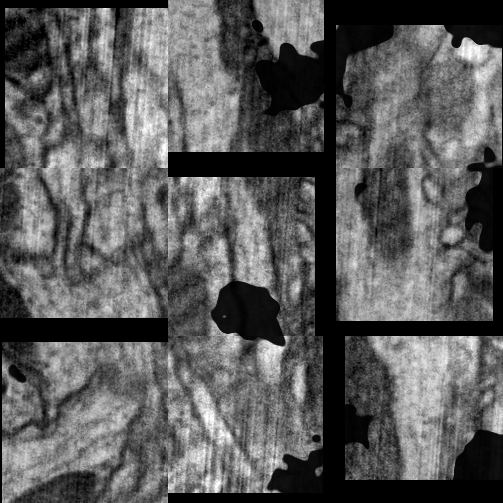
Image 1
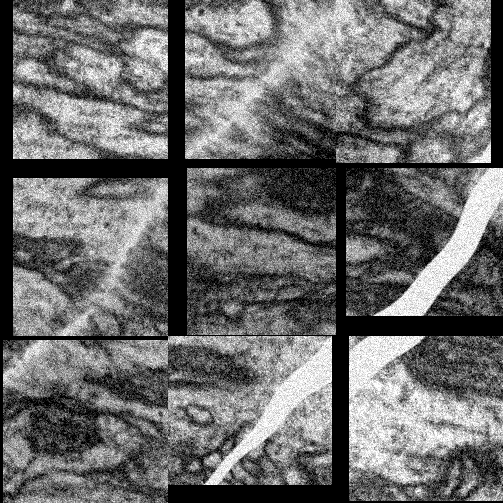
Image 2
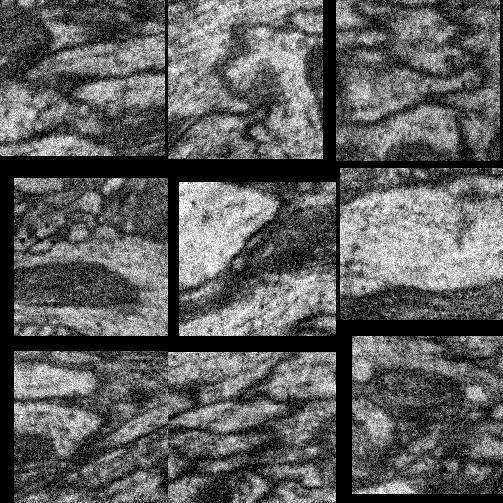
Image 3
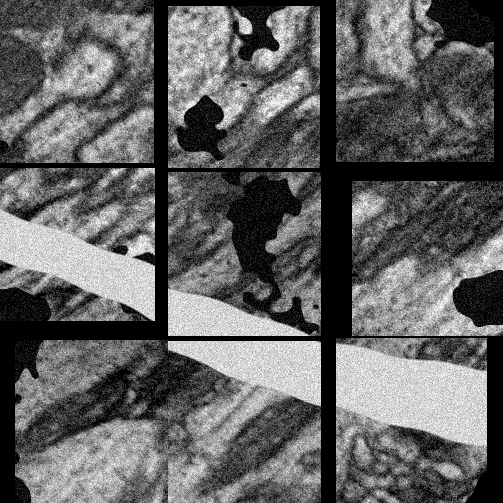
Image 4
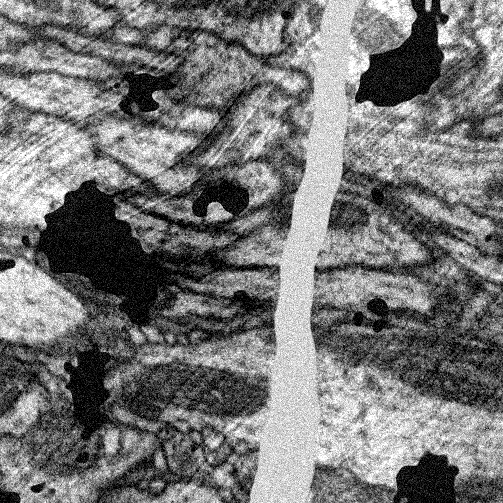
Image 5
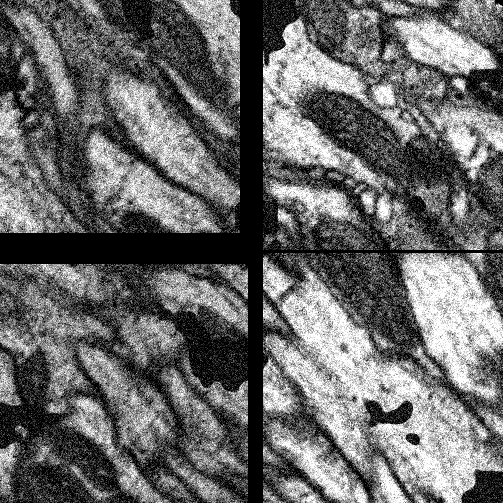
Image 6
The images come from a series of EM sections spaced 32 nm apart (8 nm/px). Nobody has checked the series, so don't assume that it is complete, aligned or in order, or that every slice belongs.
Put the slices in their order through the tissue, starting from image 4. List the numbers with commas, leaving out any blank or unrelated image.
4, 2, 1, 3, 5, 6

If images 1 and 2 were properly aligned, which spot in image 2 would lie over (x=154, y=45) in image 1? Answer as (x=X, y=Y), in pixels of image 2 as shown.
(x=36, y=132)

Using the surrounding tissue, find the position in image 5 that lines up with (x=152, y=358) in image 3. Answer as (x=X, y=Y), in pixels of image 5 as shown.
(x=484, y=346)

